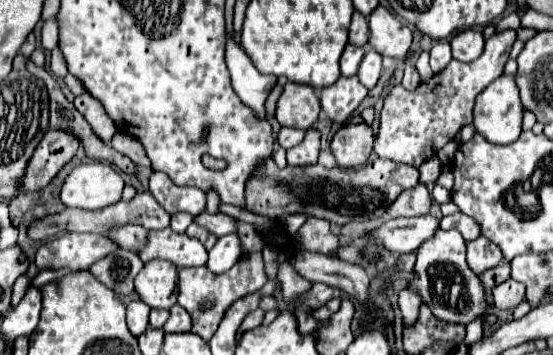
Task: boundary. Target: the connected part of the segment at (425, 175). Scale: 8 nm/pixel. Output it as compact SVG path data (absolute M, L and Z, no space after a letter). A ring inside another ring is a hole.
M431 157L429 161L423 161L423 165L419 167L419 181L425 185L433 185L441 173L441 161L437 157Z

